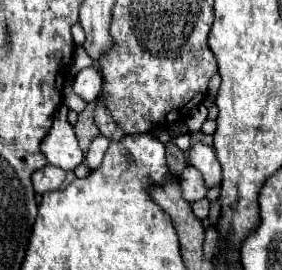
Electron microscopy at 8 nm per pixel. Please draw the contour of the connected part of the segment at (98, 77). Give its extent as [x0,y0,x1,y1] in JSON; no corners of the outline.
[74,66,102,102]

